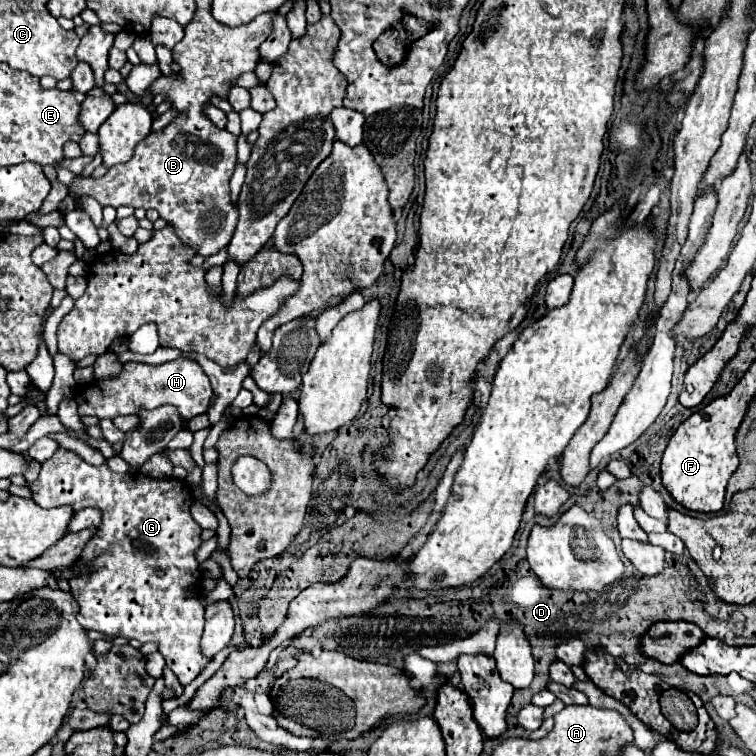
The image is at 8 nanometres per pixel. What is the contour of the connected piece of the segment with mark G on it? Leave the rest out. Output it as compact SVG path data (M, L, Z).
M59 448L49 460L41 464L41 472L35 482L27 482L31 490L31 500L41 508L71 506L75 512L83 508L97 508L101 512L101 524L97 526L95 538L83 548L79 558L91 558L95 562L95 574L87 578L71 578L71 594L79 602L81 610L77 614L79 624L85 630L99 630L107 636L121 636L139 642L157 642L159 652L165 656L167 666L175 672L183 686L191 684L199 672L209 664L201 654L201 634L205 626L205 610L197 596L187 598L185 590L191 584L201 582L199 562L195 560L195 550L201 546L201 526L191 516L193 492L187 482L177 478L149 478L141 472L117 474L109 466L87 464L81 456L67 448Z

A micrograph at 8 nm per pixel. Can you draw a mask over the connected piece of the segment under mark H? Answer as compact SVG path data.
M177 358L171 362L163 362L157 366L151 364L137 364L129 362L123 366L123 372L111 380L93 380L83 390L75 394L79 404L79 416L97 416L97 418L115 418L125 414L137 414L141 408L153 410L163 404L173 404L179 414L189 420L193 416L205 414L211 404L211 384L209 378L203 374L201 366L193 360Z

